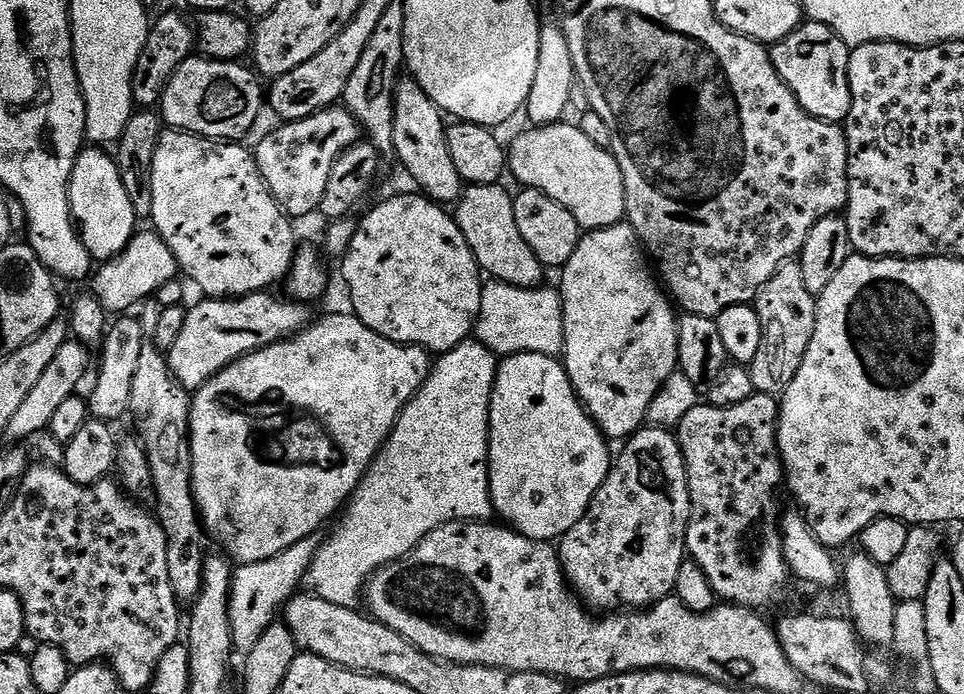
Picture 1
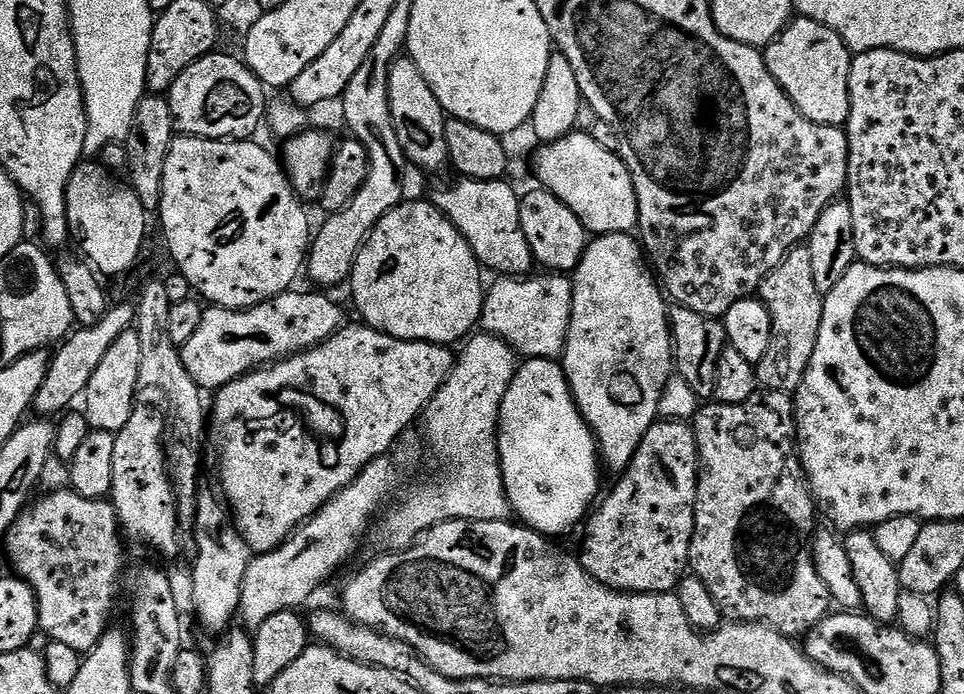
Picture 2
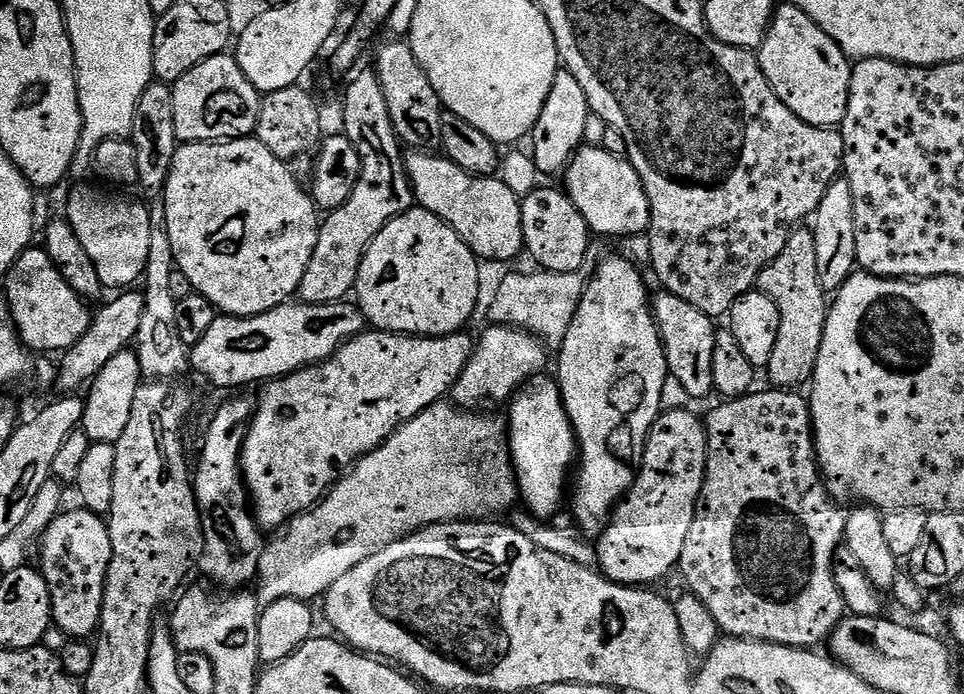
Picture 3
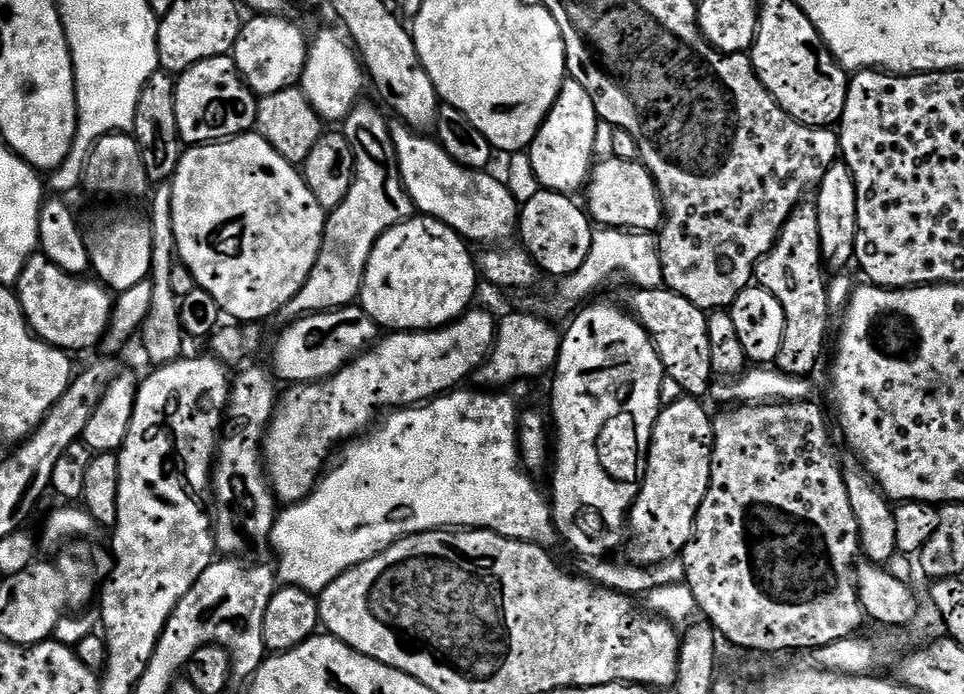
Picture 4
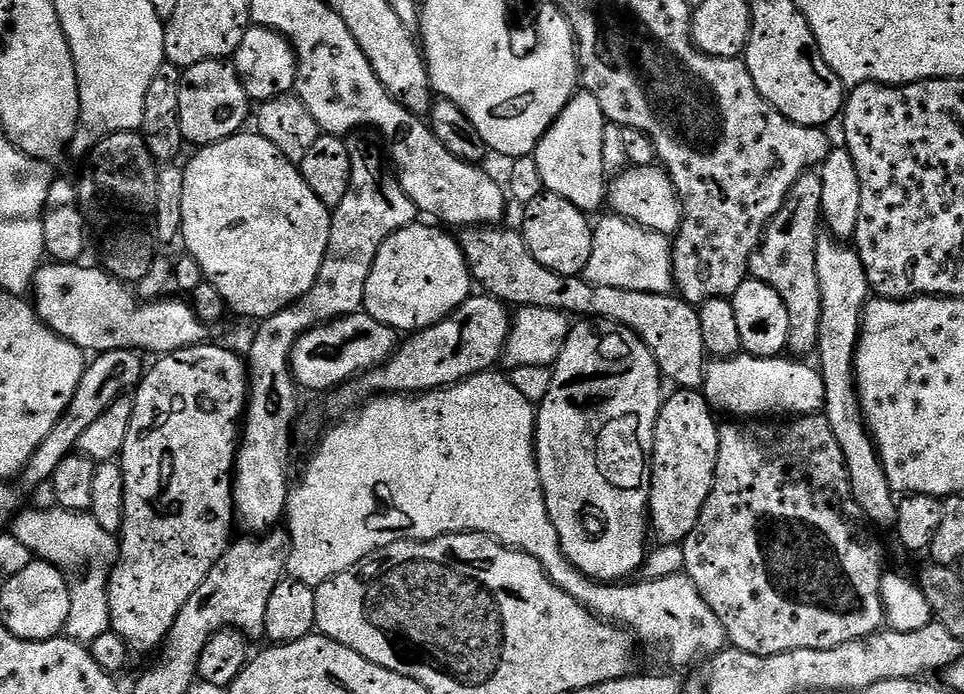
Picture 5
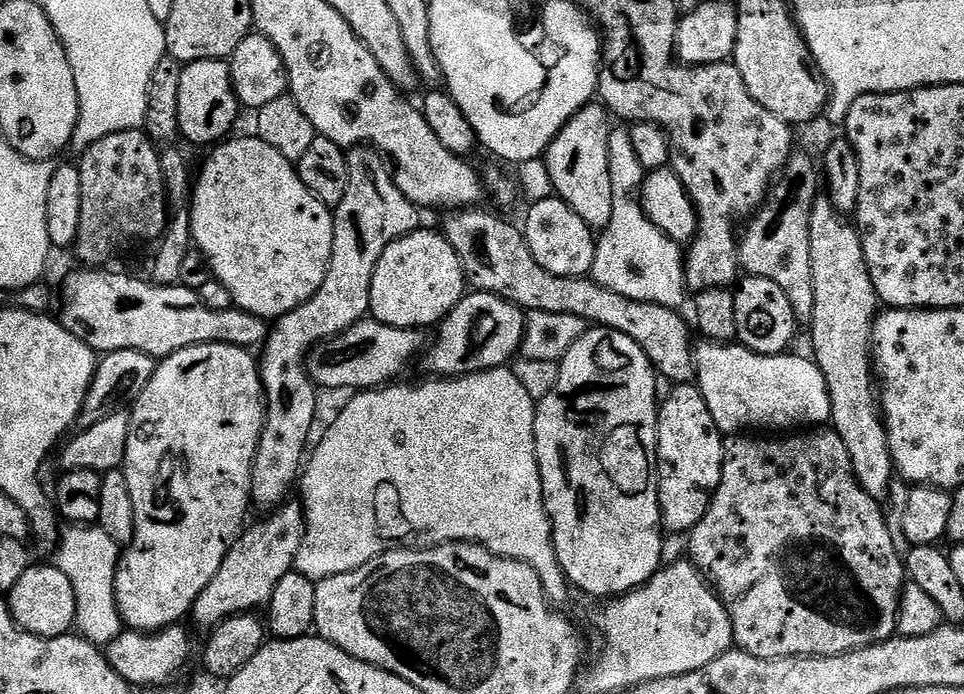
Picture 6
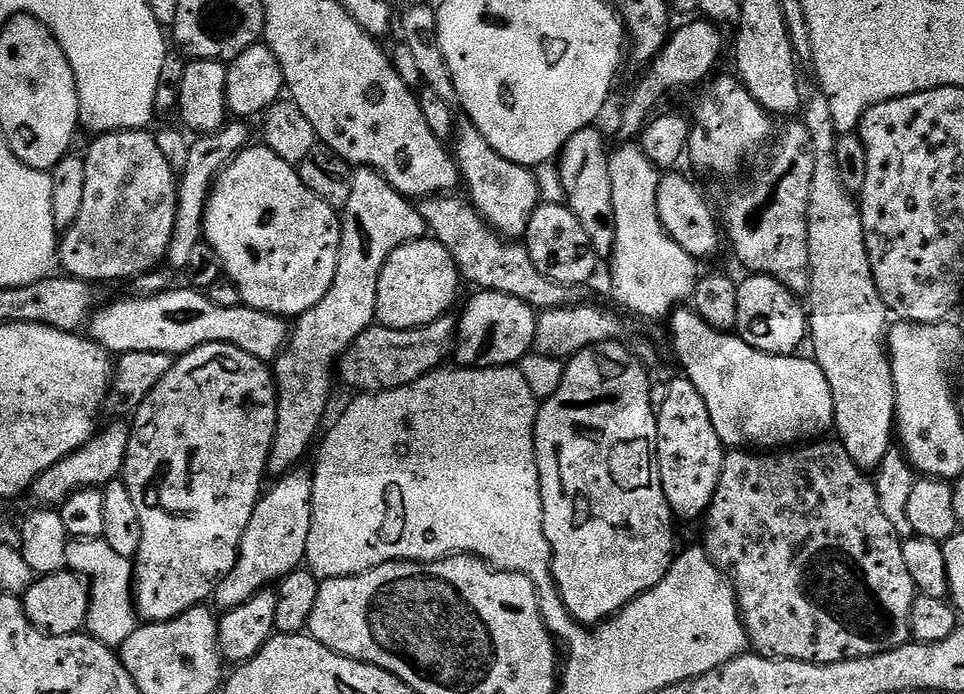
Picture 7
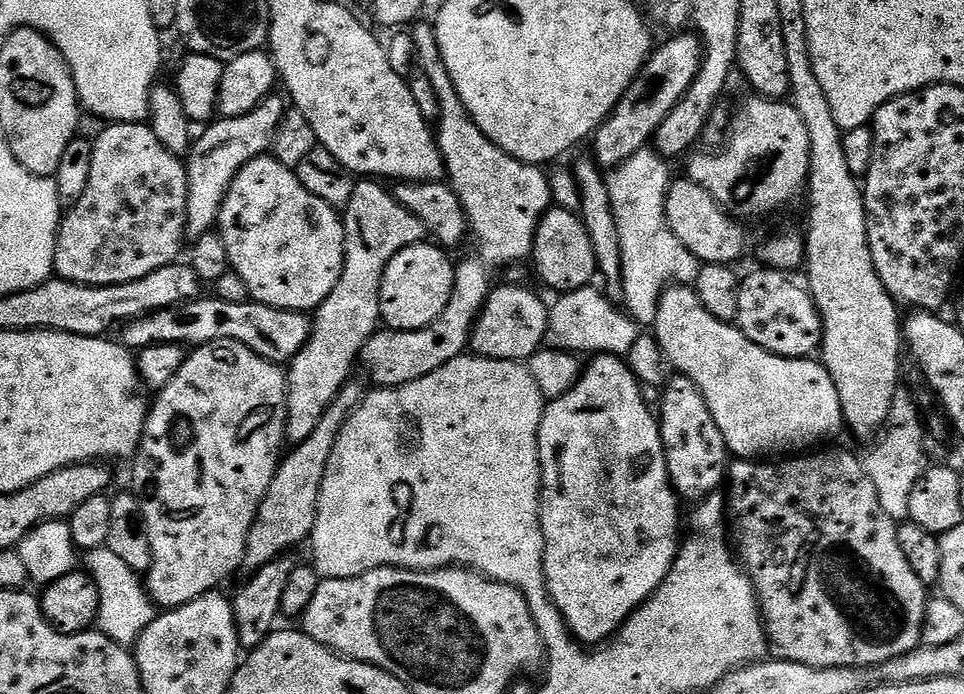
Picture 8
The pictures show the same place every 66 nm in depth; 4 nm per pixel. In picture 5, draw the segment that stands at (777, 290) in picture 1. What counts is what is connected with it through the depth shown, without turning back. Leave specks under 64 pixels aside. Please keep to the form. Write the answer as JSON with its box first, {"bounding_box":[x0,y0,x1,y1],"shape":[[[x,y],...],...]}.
{"bounding_box":[748,170,822,358],"shape":[[[809,170],[794,182],[782,210],[768,224],[748,267],[751,279],[766,282],[786,302],[786,315],[790,318],[787,351],[796,358],[808,358],[815,353],[818,326],[822,322],[822,290],[818,286],[816,265],[816,242],[822,232],[821,210],[822,178]]]}

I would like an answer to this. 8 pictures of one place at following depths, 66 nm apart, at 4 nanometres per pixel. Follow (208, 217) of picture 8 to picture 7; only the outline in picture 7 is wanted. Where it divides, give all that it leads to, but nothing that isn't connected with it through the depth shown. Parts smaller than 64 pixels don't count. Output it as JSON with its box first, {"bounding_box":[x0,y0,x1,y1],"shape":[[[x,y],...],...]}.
{"bounding_box":[166,122,249,273],"shape":[[[228,122],[216,132],[209,132],[193,139],[190,143],[190,155],[186,162],[186,170],[178,174],[176,197],[178,210],[174,210],[174,234],[170,238],[166,264],[173,273],[183,273],[184,268],[194,250],[204,240],[204,211],[208,205],[208,196],[212,185],[220,177],[220,172],[235,158],[243,148],[249,147],[248,128],[244,122]]]}

